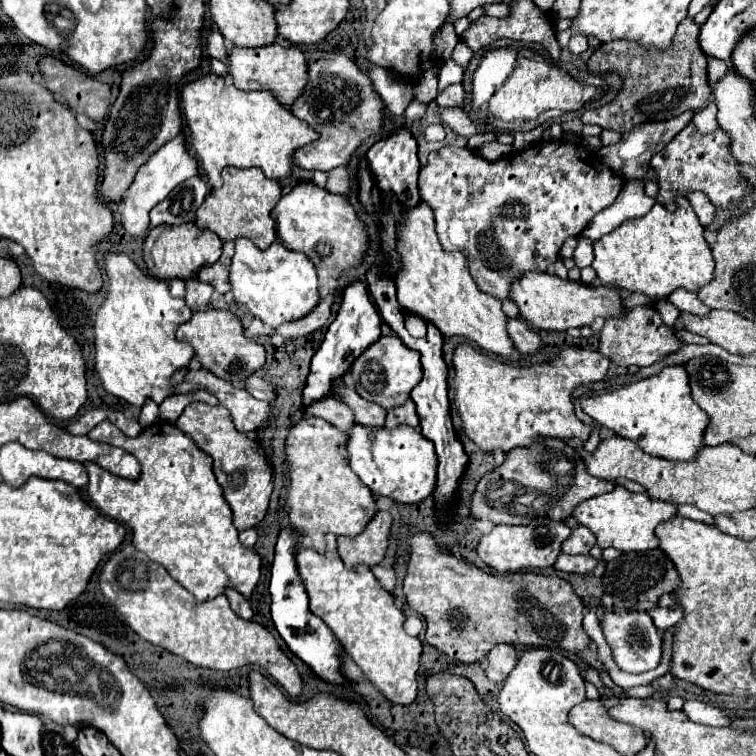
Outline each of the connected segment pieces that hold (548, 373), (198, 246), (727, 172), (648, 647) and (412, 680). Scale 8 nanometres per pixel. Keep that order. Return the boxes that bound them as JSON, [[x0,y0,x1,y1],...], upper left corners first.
[[454,343,610,453],[144,223,222,279],[650,123,746,209],[600,611,662,673],[296,533,422,705]]

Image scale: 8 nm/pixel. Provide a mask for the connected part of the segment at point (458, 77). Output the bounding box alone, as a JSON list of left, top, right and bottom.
[438,58,462,93]

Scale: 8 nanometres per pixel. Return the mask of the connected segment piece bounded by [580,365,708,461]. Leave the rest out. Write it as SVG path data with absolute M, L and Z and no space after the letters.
M682 365L664 367L660 373L630 383L626 387L606 391L600 395L582 395L582 411L588 413L596 423L606 429L612 429L616 435L622 435L638 443L646 453L666 459L692 459L696 451L704 445L702 433L708 425L706 413L692 401L688 375Z

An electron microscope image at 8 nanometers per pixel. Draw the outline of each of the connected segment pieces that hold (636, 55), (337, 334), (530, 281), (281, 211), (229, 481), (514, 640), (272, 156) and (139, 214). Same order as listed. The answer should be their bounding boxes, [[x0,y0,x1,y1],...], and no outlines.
[[580,17,712,133],[304,281,382,405],[510,271,624,331],[272,183,368,339],[176,401,274,531],[404,531,590,661],[180,73,316,187],[122,135,198,237]]

